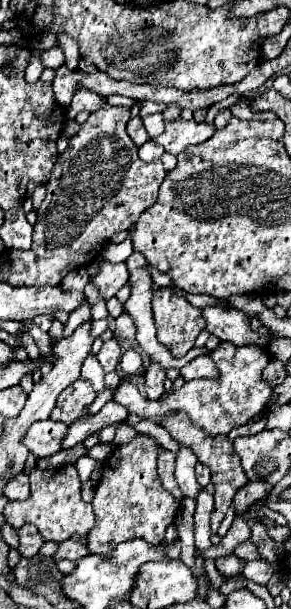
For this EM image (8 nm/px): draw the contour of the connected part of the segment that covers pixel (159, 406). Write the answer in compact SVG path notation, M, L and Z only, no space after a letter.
M221 342L209 356L221 370L221 378L217 378L217 380L207 380L207 378L189 380L179 390L171 392L165 400L149 400L143 394L139 394L139 390L131 382L121 380L113 392L113 400L117 404L125 406L129 412L137 414L139 418L147 418L151 422L155 422L159 416L165 416L169 410L183 410L207 434L211 434L211 436L223 434L225 436L231 432L231 428L243 426L253 416L265 412L265 406L267 406L273 390L269 388L269 384L265 384L261 380L261 372L271 358L259 346L237 348L229 342Z

